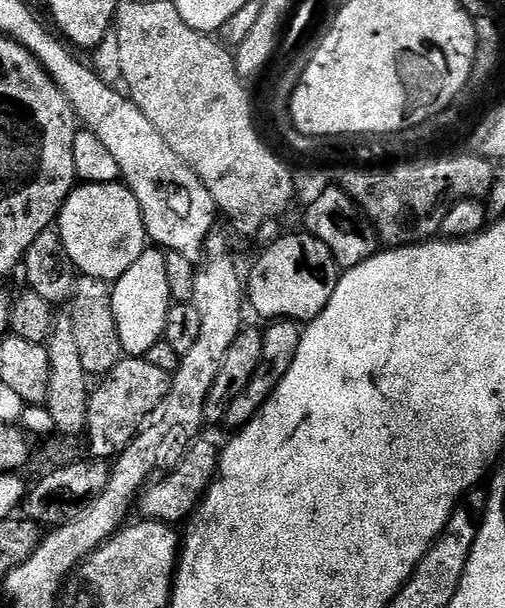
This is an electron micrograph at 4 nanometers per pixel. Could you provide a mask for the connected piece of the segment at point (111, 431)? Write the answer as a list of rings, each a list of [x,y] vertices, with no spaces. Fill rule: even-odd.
[[[128,356],[119,360],[112,371],[103,377],[100,385],[95,385],[88,403],[88,448],[93,457],[98,460],[111,461],[126,450],[126,446],[135,438],[141,430],[163,409],[168,393],[172,390],[172,376],[160,364],[148,360],[152,358],[141,358],[139,356]]]

